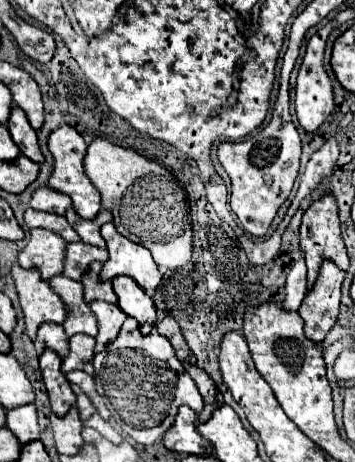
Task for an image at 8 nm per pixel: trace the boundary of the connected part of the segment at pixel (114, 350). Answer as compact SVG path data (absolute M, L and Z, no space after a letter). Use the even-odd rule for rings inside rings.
M128 317L118 333L118 337L102 351L94 355L96 369L96 389L104 397L106 407L120 425L120 429L130 435L140 445L156 443L174 423L178 409L188 405L196 413L202 411L204 401L194 385L192 377L186 373L170 341L156 329L150 335L142 335L138 321ZM150 383L150 391L148 385ZM150 393L150 399L146 397Z

